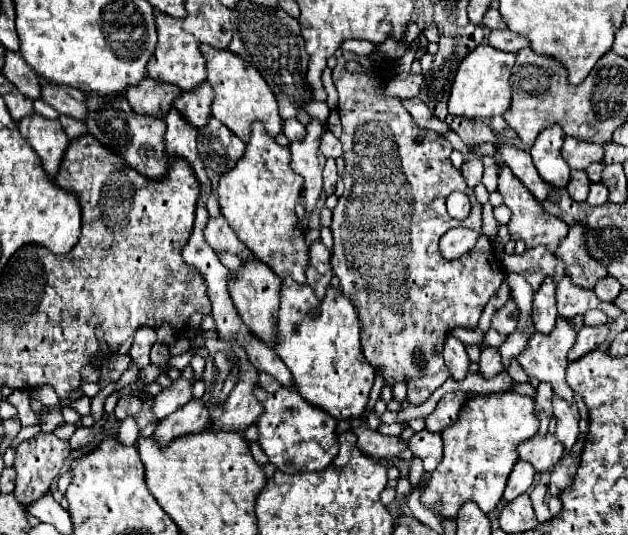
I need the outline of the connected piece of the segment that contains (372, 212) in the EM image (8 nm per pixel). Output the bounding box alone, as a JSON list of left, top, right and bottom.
[332,52,506,404]

